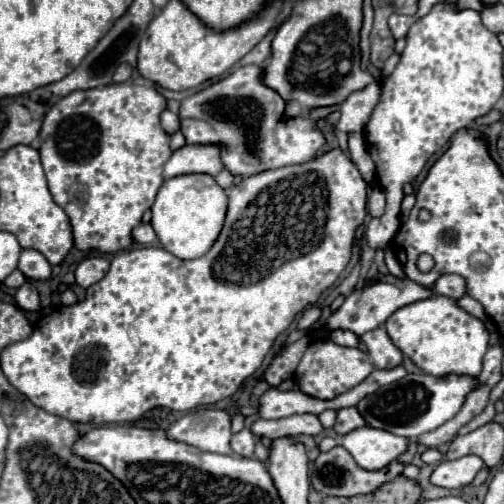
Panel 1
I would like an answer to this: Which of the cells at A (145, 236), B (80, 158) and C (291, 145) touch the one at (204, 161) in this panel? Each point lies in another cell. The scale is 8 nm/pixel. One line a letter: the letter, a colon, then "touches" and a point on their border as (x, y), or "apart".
A: apart
B: touches (164, 164)
C: touches (207, 145)

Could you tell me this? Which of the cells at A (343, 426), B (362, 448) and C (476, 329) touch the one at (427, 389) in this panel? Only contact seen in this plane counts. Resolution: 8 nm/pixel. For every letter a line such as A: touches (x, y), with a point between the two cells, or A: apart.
A: touches (360, 415)
B: touches (387, 431)
C: touches (449, 375)

